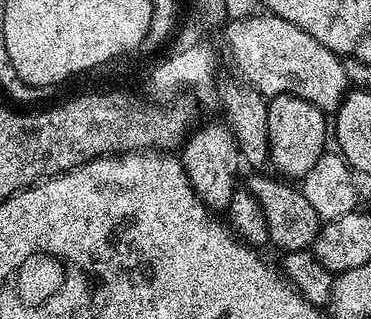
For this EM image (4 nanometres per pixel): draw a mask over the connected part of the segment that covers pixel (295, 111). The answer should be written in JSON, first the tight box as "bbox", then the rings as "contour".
{"bbox":[267,94,330,180],"contour":[[[278,94],[267,99],[268,104],[268,157],[270,166],[277,175],[283,176],[288,180],[300,180],[314,164],[326,152],[324,141],[330,138],[330,122],[326,119],[325,111],[319,110],[310,100],[302,100],[293,94]]]}

